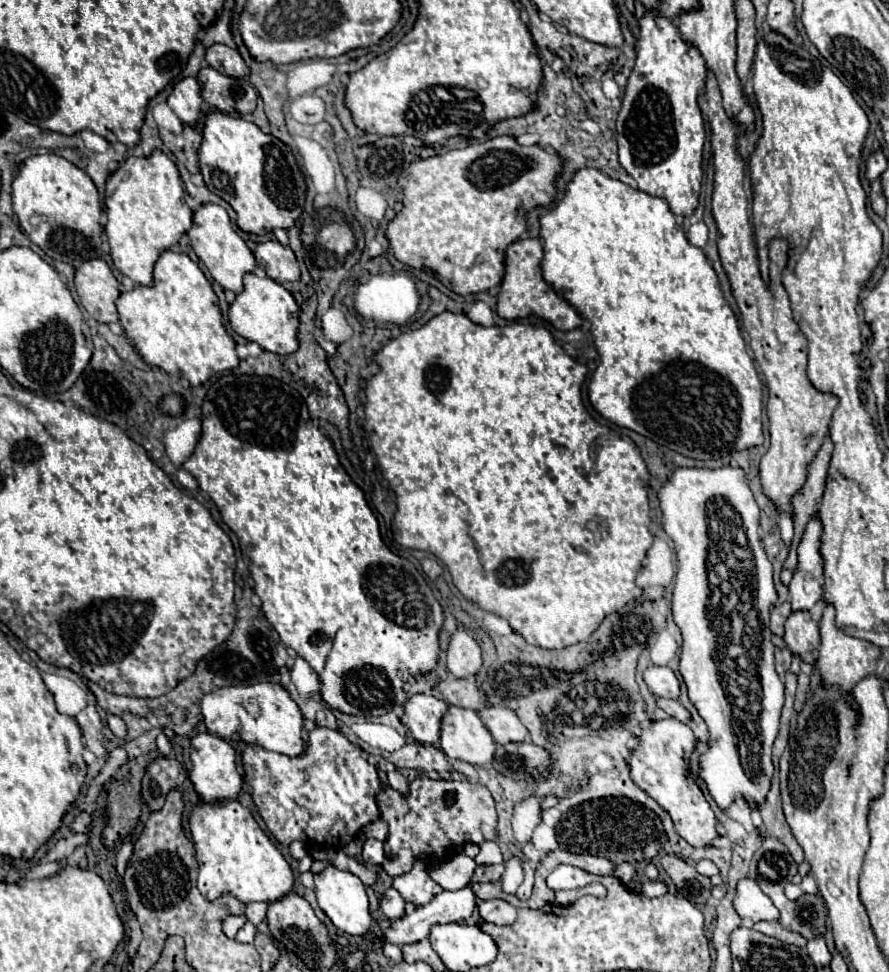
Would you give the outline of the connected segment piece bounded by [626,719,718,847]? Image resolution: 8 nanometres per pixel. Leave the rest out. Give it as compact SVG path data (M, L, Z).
M678 719L652 721L650 727L642 729L638 737L638 747L630 753L626 763L630 767L630 779L672 817L676 833L692 847L706 847L718 835L718 821L700 787L696 787L694 781L690 781L688 777L688 759L694 747L696 737L686 723Z

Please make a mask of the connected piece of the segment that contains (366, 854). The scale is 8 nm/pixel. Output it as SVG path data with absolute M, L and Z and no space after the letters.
M366 839L362 857L364 857L364 865L380 865L384 861L382 841L378 841L378 839Z

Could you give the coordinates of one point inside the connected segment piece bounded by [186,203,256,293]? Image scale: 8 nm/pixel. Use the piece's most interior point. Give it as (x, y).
(223, 251)

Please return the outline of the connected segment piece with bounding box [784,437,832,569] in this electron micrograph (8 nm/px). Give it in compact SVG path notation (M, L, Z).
M826 437L824 445L820 447L818 455L814 457L812 465L808 467L808 481L806 481L806 485L792 499L792 505L794 505L794 539L792 539L790 555L784 561L784 569L794 569L798 565L796 549L798 549L798 543L802 541L806 523L812 517L816 517L816 513L820 509L820 499L822 499L822 491L824 491L824 481L826 481L826 469L828 469L830 453L832 453L832 443L830 443L830 437Z

